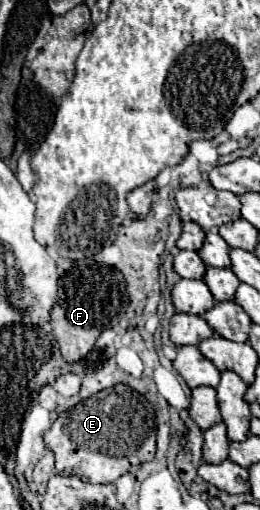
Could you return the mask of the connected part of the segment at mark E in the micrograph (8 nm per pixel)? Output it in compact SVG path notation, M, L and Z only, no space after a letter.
M119 383L59 415L53 427L45 433L45 445L53 449L55 469L59 473L77 473L89 483L115 483L123 473L131 471L131 465L139 465L155 457L157 425L139 425L155 425L155 409L141 393Z

